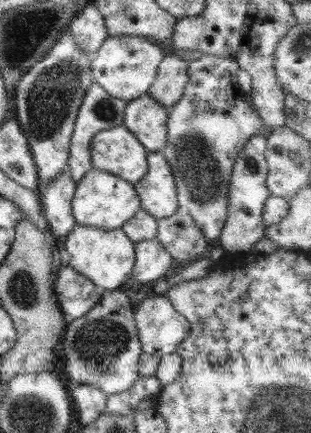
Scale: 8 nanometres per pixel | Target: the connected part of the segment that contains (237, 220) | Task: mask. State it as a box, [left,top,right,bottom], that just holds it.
[218,134,272,255]

